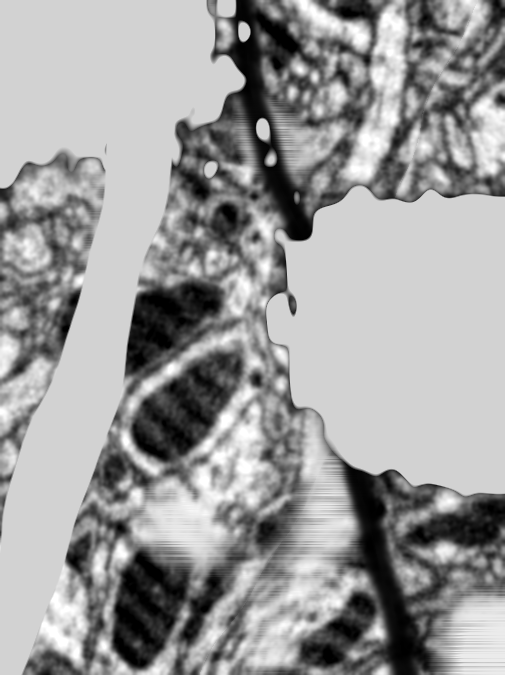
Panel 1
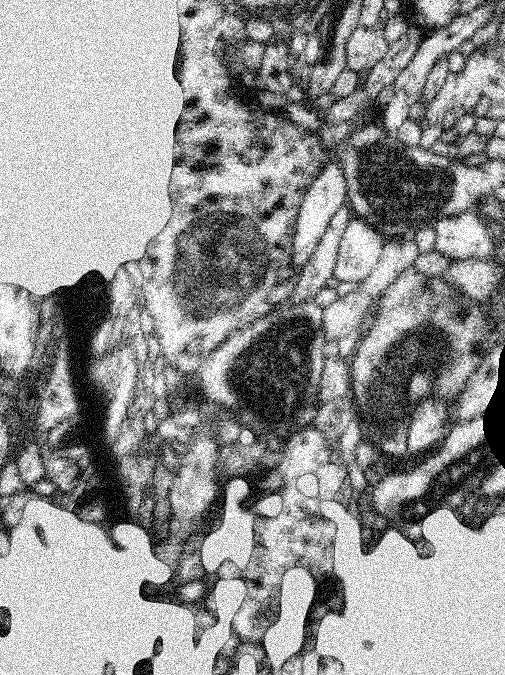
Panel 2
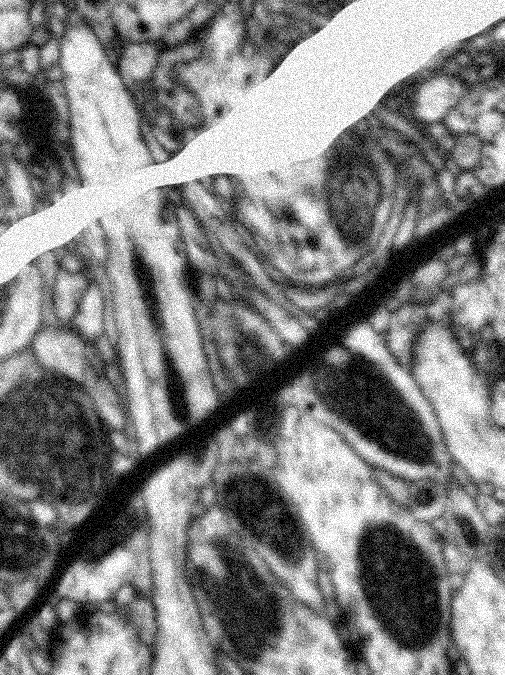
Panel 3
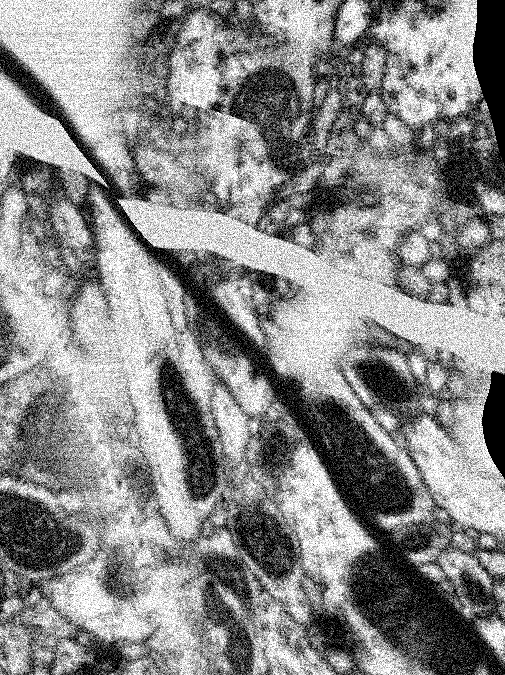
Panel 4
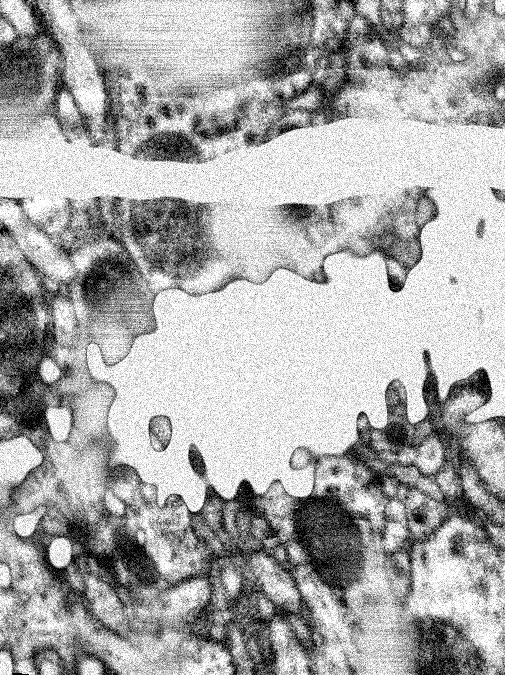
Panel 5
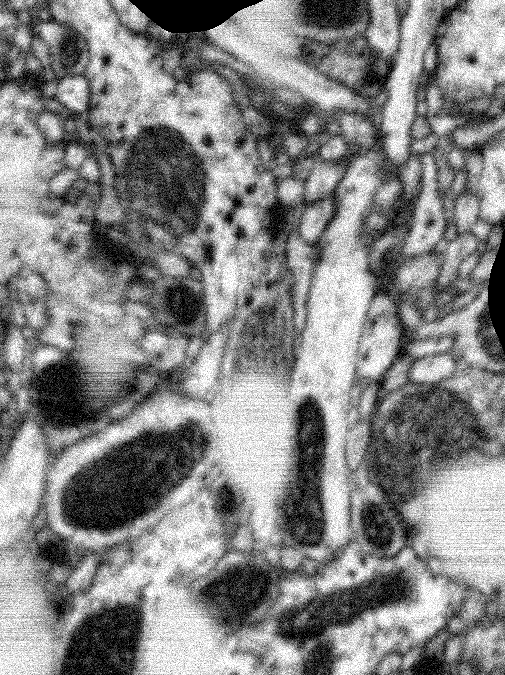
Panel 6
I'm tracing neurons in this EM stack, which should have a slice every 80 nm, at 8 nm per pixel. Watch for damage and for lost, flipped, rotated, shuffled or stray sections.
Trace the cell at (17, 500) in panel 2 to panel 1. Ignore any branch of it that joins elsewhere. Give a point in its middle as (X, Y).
(79, 545)

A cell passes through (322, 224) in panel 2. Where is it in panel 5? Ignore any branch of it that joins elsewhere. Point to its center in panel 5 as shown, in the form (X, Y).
(82, 74)

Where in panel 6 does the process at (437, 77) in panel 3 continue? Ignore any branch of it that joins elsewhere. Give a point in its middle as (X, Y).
(74, 92)

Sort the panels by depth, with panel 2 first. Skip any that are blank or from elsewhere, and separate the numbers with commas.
2, 5, 1, 6, 4, 3

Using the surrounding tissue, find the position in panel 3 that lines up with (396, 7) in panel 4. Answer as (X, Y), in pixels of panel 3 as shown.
(504, 87)

